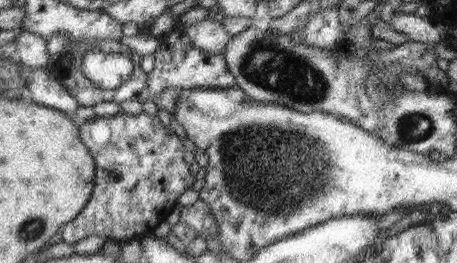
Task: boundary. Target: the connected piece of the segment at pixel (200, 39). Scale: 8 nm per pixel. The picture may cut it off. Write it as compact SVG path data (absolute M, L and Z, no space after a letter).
M205 19L187 27L184 26L184 31L187 36L190 36L195 48L217 55L224 53L225 46L232 37L219 21L212 19Z

